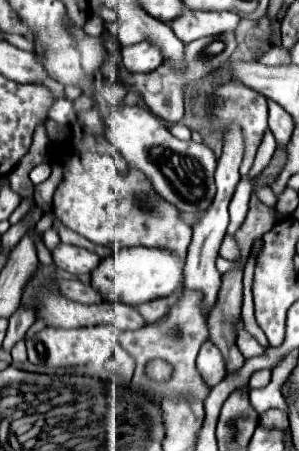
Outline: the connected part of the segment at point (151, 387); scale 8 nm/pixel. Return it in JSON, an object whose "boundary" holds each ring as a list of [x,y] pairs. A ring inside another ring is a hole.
{"boundary":[[[184,290],[184,296],[180,298],[180,302],[176,306],[172,306],[170,312],[162,320],[148,324],[148,326],[134,330],[134,332],[122,332],[120,334],[120,344],[136,360],[136,372],[132,378],[132,388],[142,390],[154,402],[160,402],[164,398],[176,398],[176,396],[196,396],[196,398],[204,400],[210,392],[210,388],[206,388],[204,380],[200,378],[200,374],[194,366],[200,346],[208,340],[208,324],[206,324],[204,312],[200,308],[200,302],[202,302],[200,292]],[[154,358],[160,358],[172,366],[172,376],[168,382],[152,382],[146,376],[146,364]]]}

